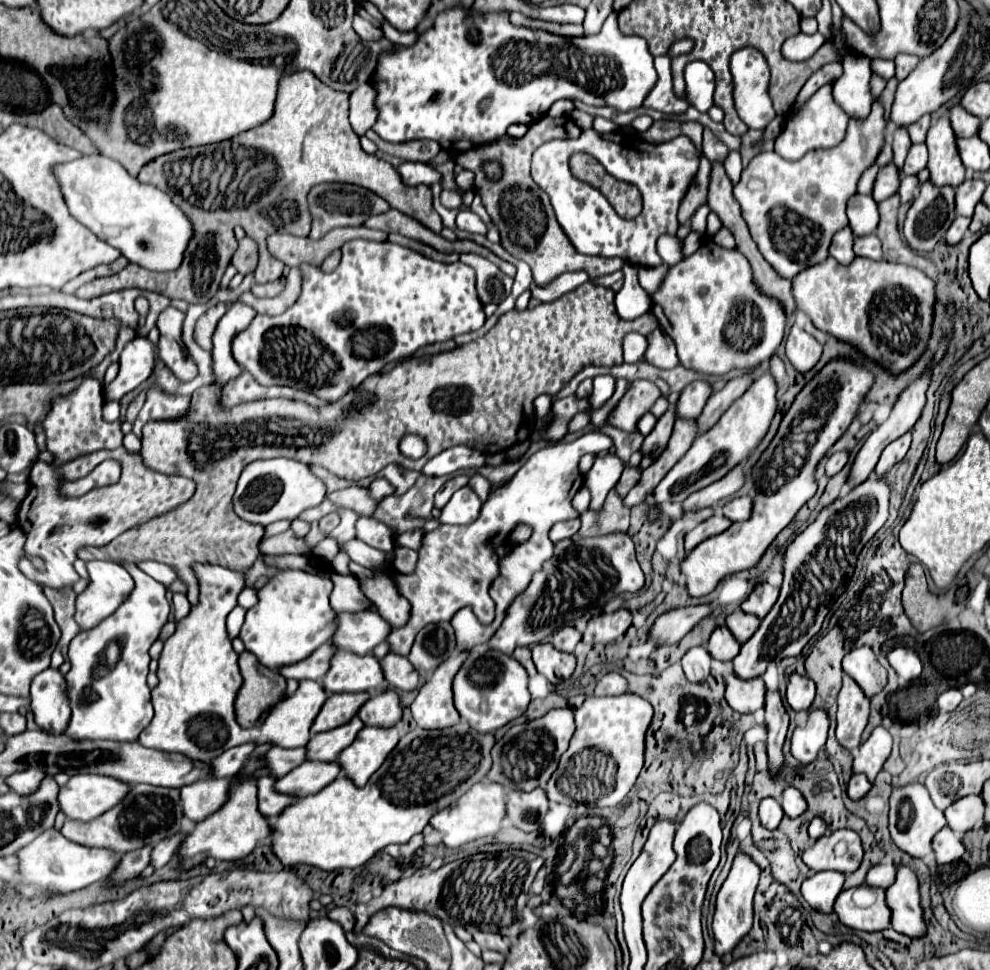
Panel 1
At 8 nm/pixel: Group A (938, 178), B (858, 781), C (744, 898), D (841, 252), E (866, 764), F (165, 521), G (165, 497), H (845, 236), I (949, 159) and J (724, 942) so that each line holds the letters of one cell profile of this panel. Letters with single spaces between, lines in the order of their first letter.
A I
B
C J
D H
E
F
G

